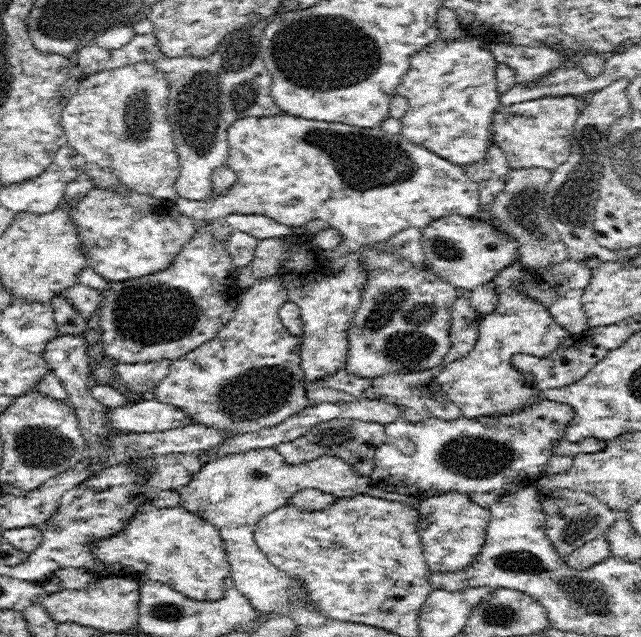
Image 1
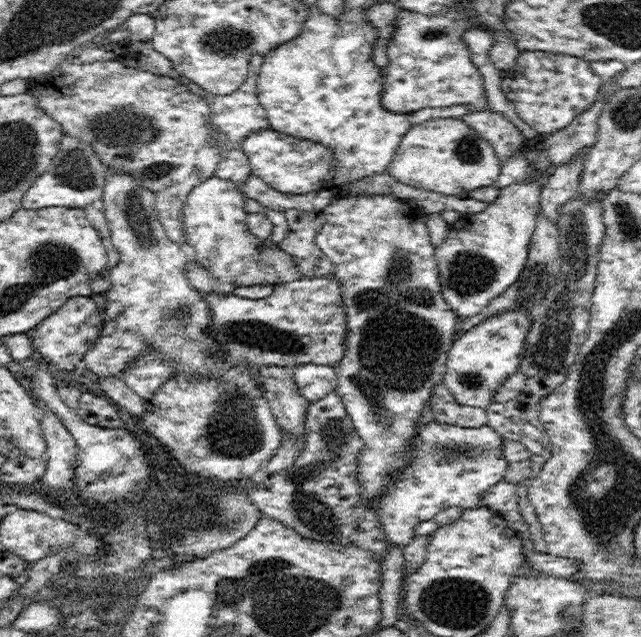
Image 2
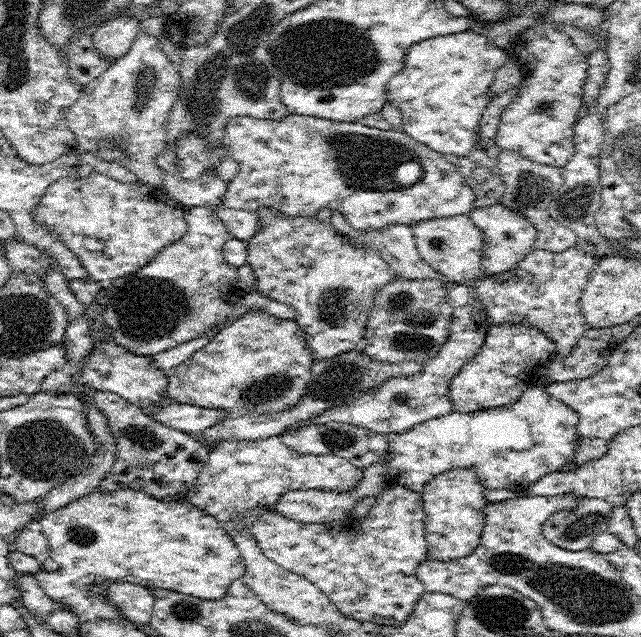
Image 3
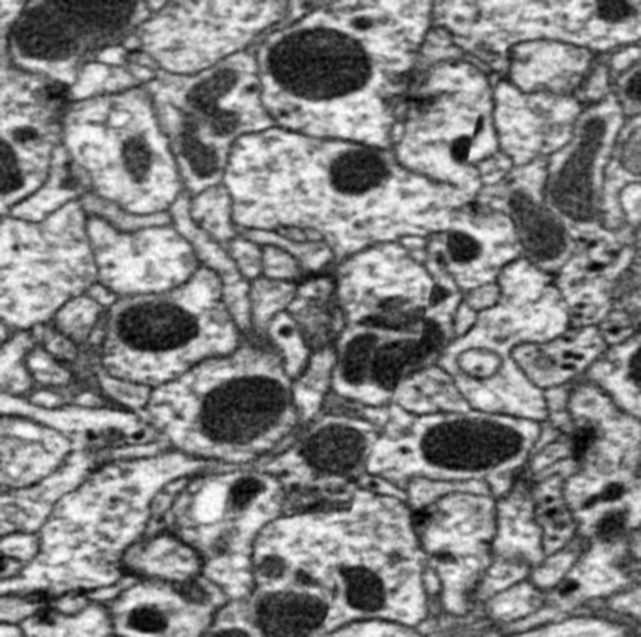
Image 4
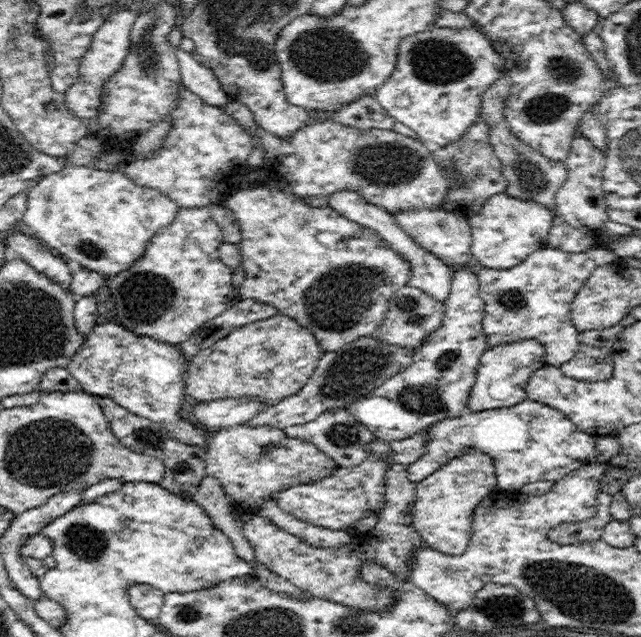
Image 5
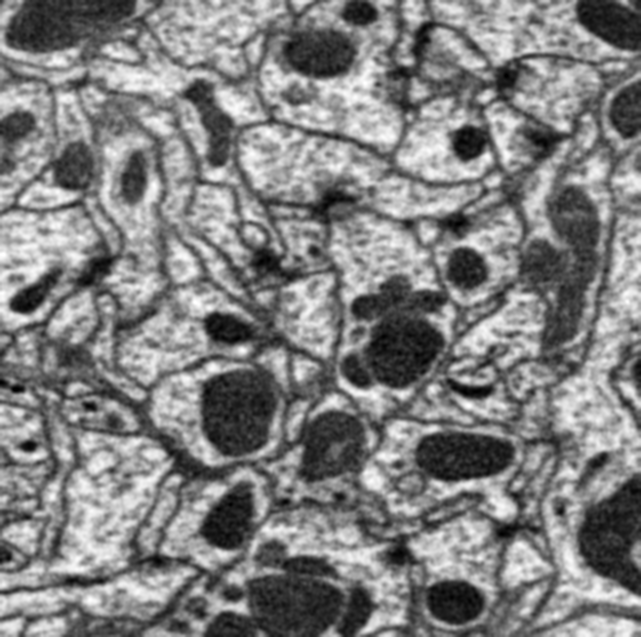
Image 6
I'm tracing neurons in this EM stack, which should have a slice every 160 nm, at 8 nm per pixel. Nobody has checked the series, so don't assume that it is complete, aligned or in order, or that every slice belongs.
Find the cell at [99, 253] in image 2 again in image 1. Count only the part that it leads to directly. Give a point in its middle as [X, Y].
[40, 257]

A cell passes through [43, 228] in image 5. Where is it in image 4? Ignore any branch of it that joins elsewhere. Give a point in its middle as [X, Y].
[157, 259]

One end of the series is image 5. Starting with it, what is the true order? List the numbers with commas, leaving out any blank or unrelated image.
5, 3, 1, 4, 6, 2

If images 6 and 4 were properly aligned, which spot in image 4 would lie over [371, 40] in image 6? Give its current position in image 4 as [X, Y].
[368, 51]

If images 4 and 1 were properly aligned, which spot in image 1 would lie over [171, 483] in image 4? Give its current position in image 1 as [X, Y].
[174, 472]

